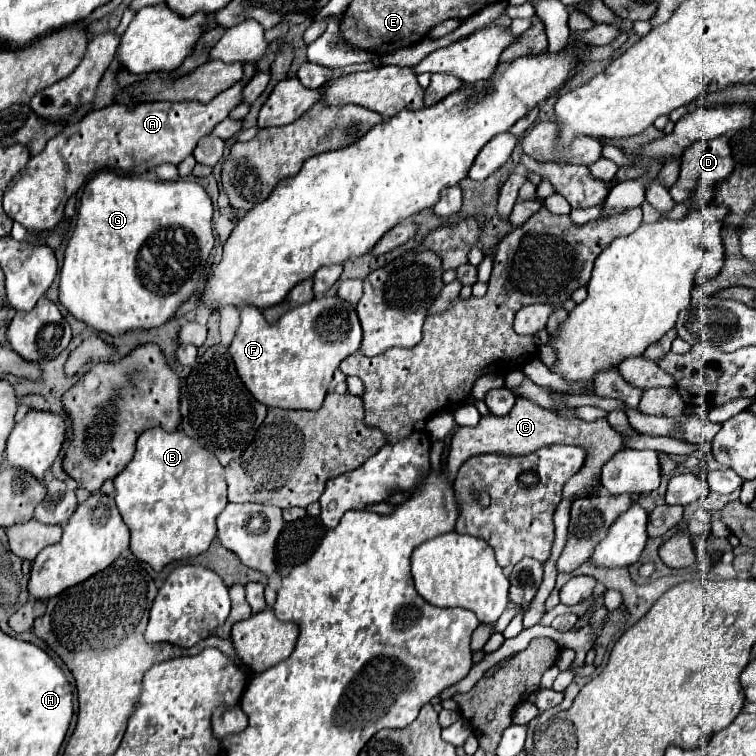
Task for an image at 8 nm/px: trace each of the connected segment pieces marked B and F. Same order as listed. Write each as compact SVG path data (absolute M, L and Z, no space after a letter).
M151 428L137 440L137 452L133 460L123 468L115 482L115 502L123 516L123 522L131 530L131 552L147 562L155 572L161 572L169 562L203 554L217 534L215 520L227 506L225 470L197 440L177 432L165 432Z
M323 296L295 310L289 310L275 324L267 324L263 318L263 312L257 306L243 306L241 324L229 346L229 354L233 356L237 374L247 386L247 390L265 406L293 408L293 410L317 410L321 408L327 396L329 384L333 380L333 372L339 368L341 360L357 352L359 346L361 346L361 326L359 326L355 308L337 296Z

